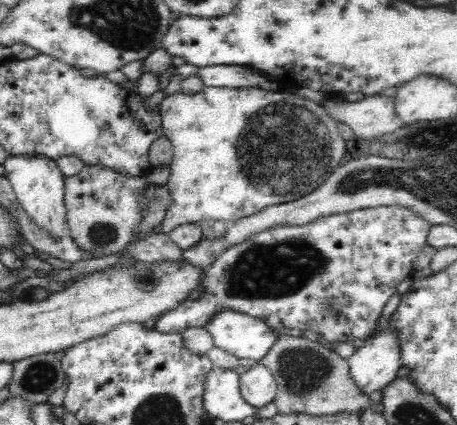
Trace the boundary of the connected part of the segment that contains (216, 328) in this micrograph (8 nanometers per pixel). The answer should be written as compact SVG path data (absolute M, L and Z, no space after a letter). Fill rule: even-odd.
M232 309L217 311L203 326L212 336L215 347L239 359L259 361L277 337L262 318Z

